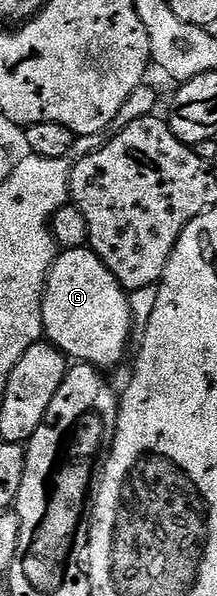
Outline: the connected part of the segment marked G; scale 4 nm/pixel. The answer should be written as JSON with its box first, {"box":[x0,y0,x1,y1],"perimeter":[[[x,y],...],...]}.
{"box":[43,247,133,369],"perimeter":[[[78,247],[72,251],[63,251],[56,258],[47,275],[47,286],[43,288],[43,330],[51,344],[72,360],[92,363],[100,369],[115,367],[122,361],[127,351],[127,338],[133,335],[129,295],[94,251]]]}

